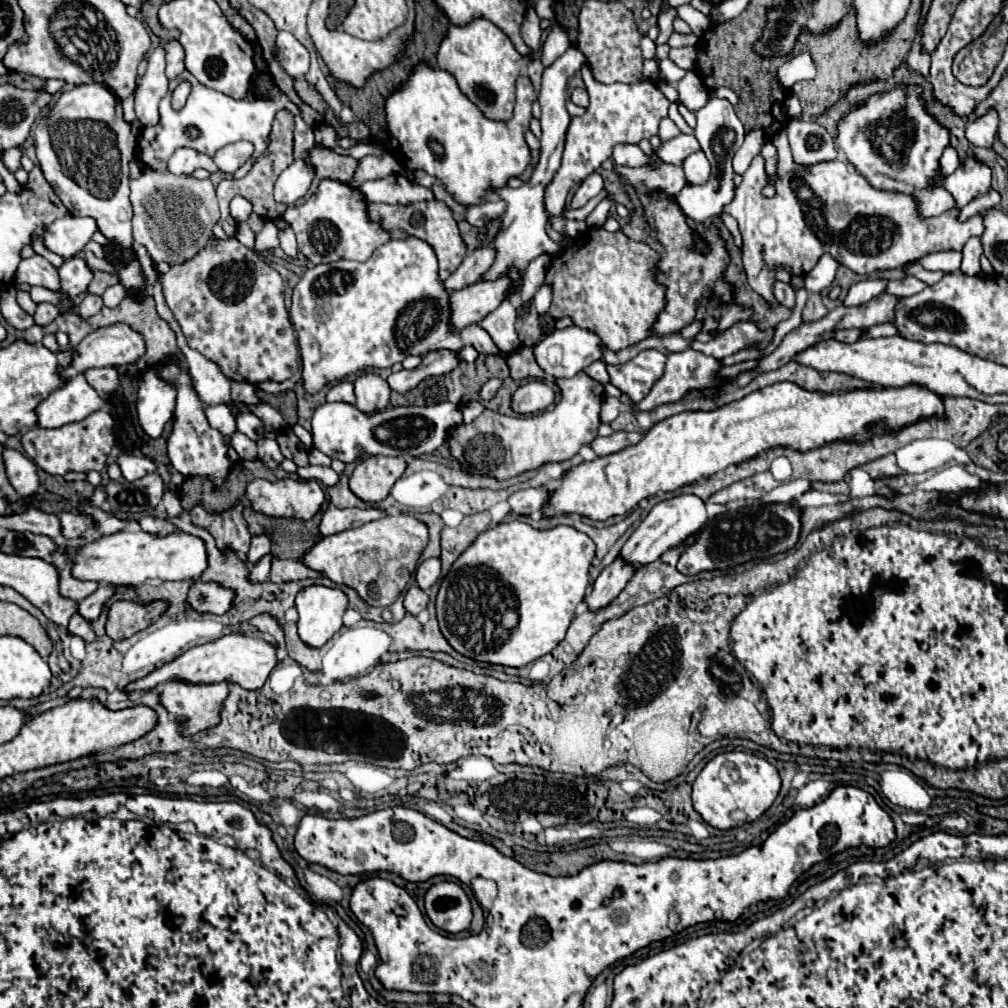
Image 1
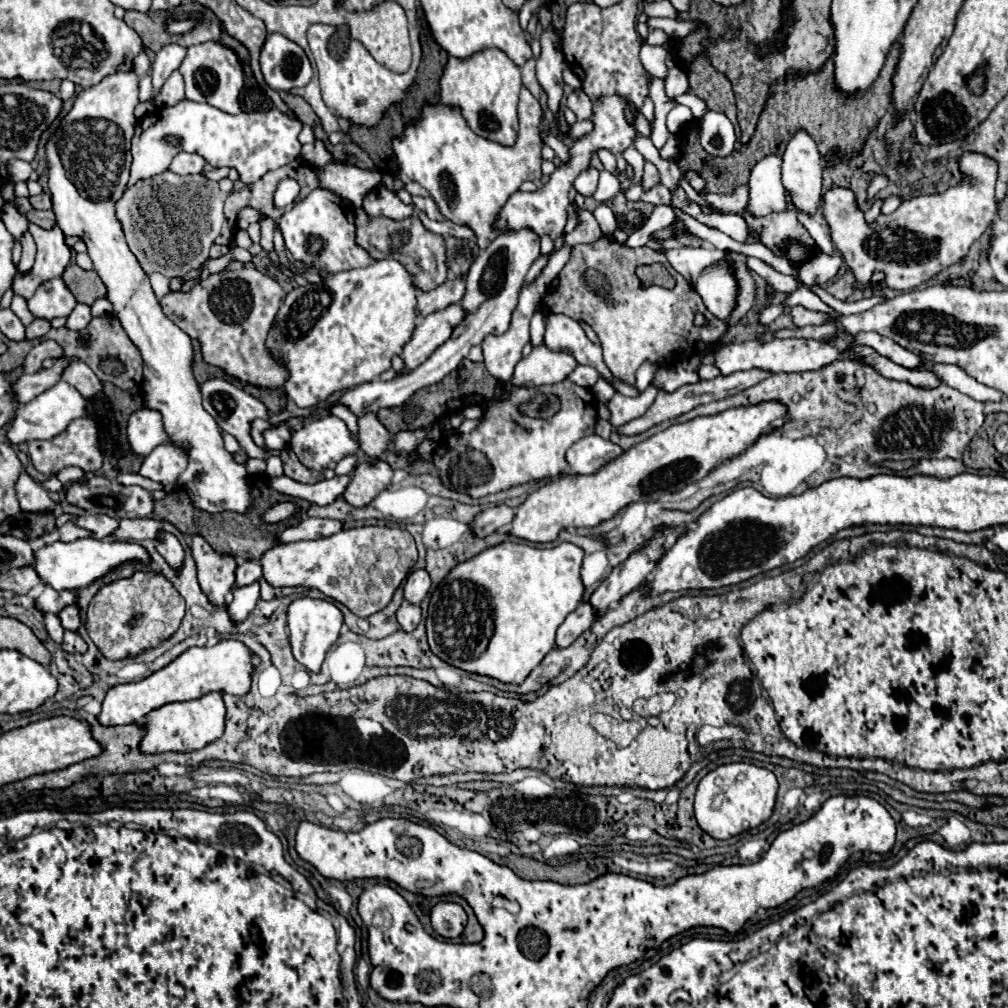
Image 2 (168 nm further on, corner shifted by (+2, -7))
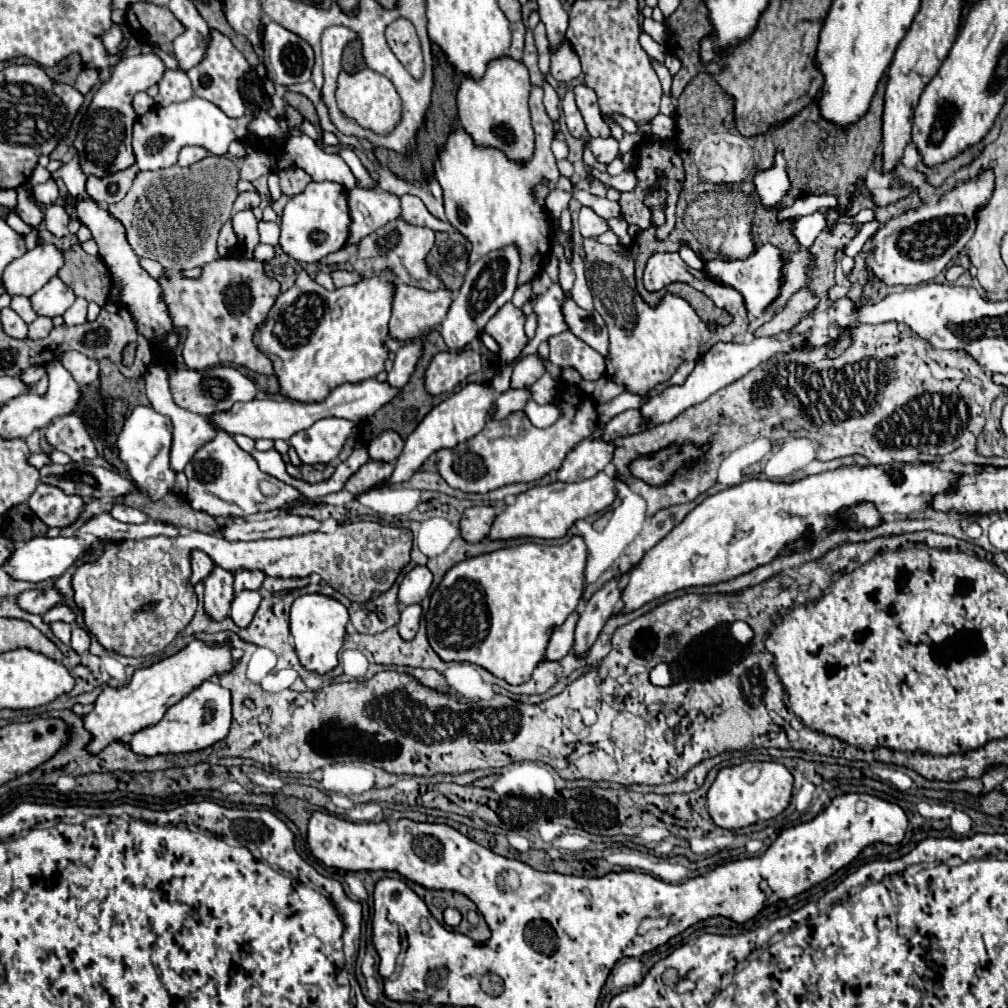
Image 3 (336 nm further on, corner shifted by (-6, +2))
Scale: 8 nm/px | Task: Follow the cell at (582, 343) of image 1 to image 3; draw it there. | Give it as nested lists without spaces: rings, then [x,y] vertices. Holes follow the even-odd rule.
[[[538,353],[522,357],[512,373],[512,389],[526,389],[546,373],[546,363]]]

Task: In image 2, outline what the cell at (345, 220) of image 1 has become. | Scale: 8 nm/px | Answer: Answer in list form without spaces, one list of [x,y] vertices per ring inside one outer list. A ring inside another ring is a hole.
[[[316,188],[312,190],[304,200],[296,202],[292,210],[284,212],[278,220],[278,228],[282,232],[286,250],[292,254],[296,262],[302,262],[304,266],[314,266],[316,270],[326,270],[330,274],[362,268],[372,264],[372,258],[368,252],[364,252],[356,242],[356,226],[354,226],[354,208],[348,204],[348,200],[340,198],[338,194]]]

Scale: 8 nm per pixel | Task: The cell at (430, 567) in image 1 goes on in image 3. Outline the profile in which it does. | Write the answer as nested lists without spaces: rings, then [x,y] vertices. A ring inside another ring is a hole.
[[[414,567],[410,573],[404,575],[404,581],[400,583],[400,591],[398,591],[398,599],[404,605],[412,605],[412,603],[420,603],[426,595],[428,589],[432,585],[432,573],[428,571],[428,567]]]

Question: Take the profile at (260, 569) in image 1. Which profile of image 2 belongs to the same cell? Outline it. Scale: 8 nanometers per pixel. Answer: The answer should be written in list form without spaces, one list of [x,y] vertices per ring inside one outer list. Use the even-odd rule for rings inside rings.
[[[250,584],[248,588],[234,588],[232,590],[232,602],[228,604],[228,614],[234,624],[240,624],[248,618],[248,614],[254,610],[258,598],[260,598],[260,586]]]

